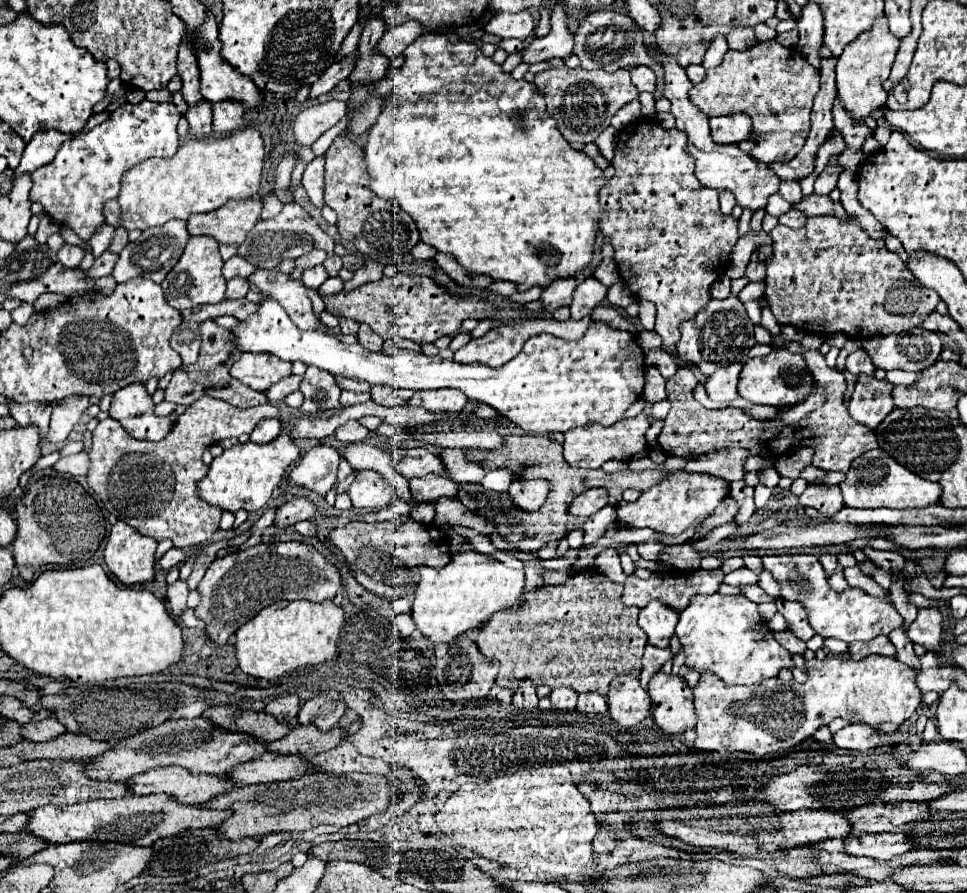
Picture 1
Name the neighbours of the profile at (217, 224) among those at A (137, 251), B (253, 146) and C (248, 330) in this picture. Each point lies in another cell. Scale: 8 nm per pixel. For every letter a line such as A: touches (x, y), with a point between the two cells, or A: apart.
A: touches (187, 229)
B: touches (220, 206)
C: apart

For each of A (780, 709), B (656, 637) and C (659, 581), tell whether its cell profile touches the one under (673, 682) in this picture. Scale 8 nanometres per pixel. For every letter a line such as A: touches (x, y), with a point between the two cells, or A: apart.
A: touches (694, 708)
B: apart
C: apart

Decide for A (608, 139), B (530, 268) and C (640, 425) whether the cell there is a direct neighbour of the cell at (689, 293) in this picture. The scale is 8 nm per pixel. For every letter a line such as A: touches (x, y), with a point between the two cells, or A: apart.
A: touches (615, 146)
B: touches (601, 205)
C: apart

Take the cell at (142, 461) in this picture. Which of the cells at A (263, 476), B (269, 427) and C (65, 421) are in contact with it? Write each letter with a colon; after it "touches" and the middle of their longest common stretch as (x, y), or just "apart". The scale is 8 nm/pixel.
A: touches (199, 497)
B: touches (265, 419)
C: apart

